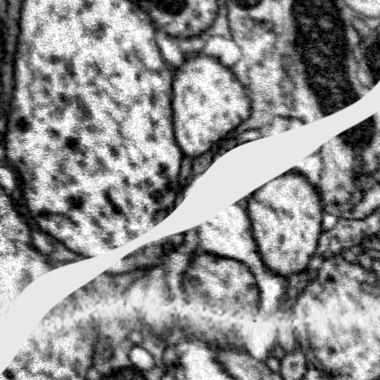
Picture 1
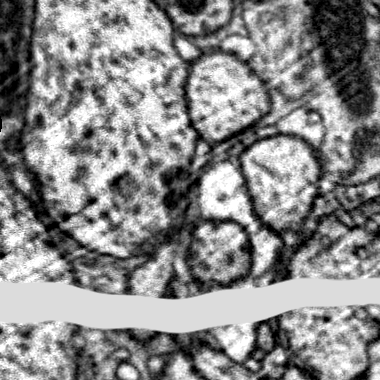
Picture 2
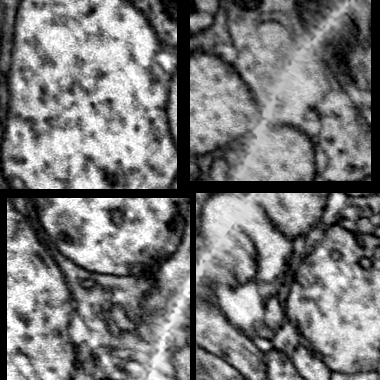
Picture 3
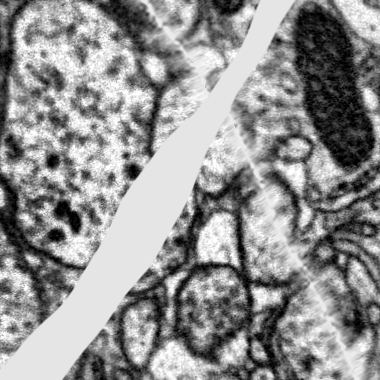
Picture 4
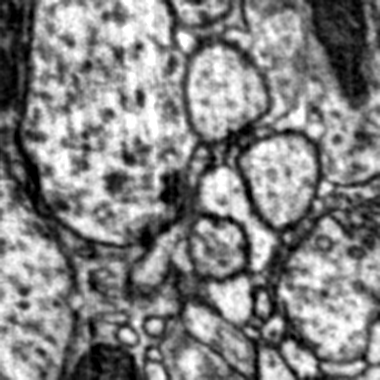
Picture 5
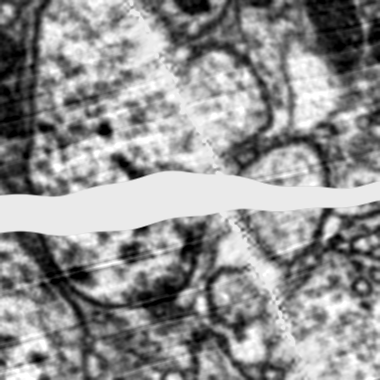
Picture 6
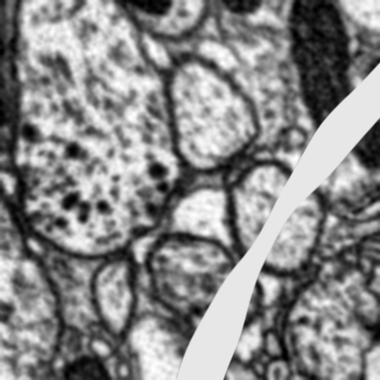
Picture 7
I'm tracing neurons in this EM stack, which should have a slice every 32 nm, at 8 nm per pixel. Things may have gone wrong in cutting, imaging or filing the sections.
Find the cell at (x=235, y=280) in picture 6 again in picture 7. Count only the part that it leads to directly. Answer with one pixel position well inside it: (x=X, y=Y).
(x=193, y=273)

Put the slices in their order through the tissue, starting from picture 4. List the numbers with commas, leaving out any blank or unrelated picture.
4, 7, 1, 2, 5, 3, 6

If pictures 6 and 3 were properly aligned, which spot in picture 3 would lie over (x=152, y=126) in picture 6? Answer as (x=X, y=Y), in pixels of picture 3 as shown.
(x=127, y=125)

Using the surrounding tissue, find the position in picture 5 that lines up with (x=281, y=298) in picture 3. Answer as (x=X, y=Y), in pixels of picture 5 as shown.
(x=269, y=286)

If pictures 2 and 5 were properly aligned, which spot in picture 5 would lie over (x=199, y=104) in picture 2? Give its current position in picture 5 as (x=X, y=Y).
(x=198, y=105)

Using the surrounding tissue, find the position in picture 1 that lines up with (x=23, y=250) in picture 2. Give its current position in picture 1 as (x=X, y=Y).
(x=4, y=252)

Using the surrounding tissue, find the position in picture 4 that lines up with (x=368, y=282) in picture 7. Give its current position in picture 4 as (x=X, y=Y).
(x=344, y=272)

